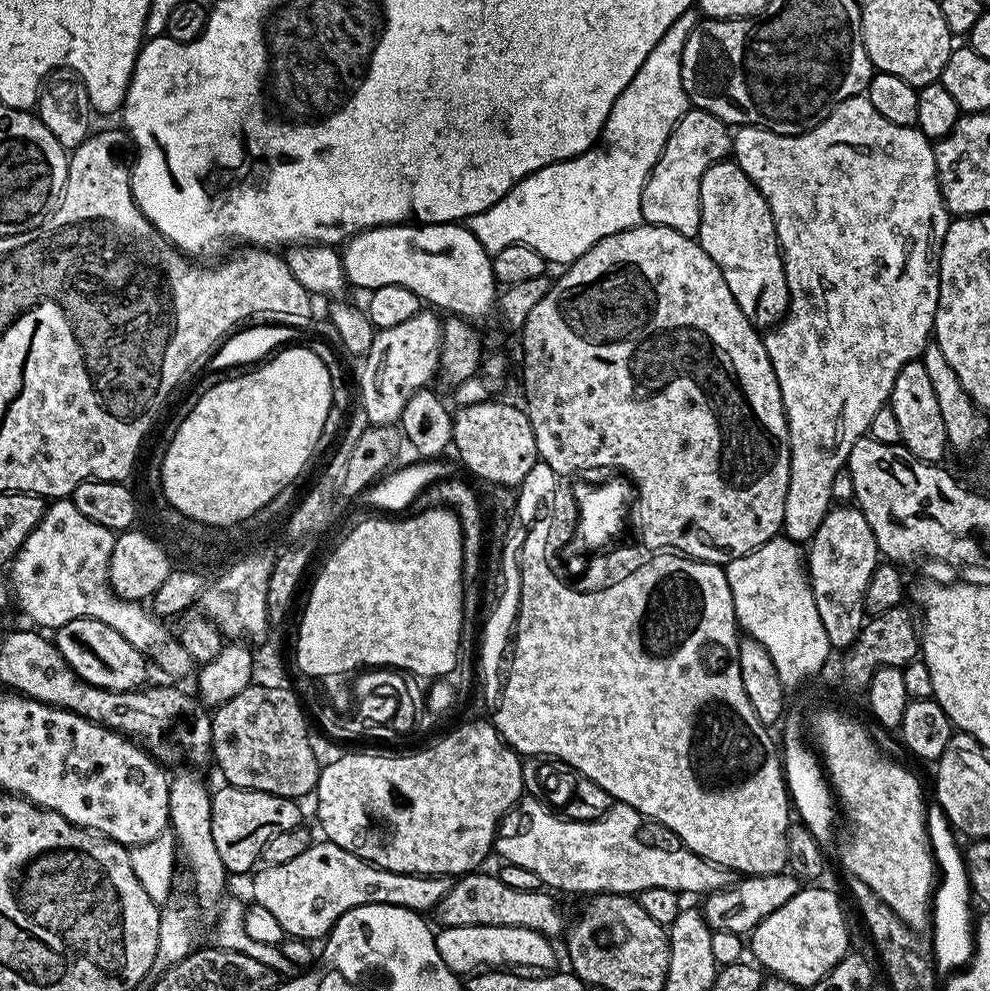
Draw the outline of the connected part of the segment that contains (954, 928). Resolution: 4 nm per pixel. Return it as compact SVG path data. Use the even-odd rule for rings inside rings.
M938 806L927 809L928 843L932 845L932 854L938 869L938 903L932 909L930 921L930 948L934 953L934 963L941 973L948 974L960 970L971 961L974 951L974 916L964 907L970 900L968 870L964 866L961 849L956 849L957 837L948 822L948 817ZM952 968L952 969L951 969Z

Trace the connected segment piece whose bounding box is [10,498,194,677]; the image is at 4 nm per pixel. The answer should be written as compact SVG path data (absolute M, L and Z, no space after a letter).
M56 498L45 507L42 518L34 530L22 542L22 546L10 561L10 592L14 597L14 604L21 608L33 625L41 629L55 630L66 626L66 622L74 622L74 618L94 618L106 622L106 626L114 626L130 646L134 646L145 657L150 658L168 676L193 675L194 661L190 654L186 654L184 645L180 643L175 635L172 636L163 628L161 621L143 603L135 600L121 600L112 591L108 581L110 570L110 554L116 545L117 533L111 532L106 526L98 526L98 522L90 522L78 506L74 506L71 498Z

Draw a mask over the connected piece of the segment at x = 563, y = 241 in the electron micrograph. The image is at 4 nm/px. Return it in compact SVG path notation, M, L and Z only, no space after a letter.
M685 14L672 23L670 30L662 34L654 50L650 50L638 74L634 74L626 90L622 90L622 94L614 102L602 133L603 143L612 144L609 148L596 146L580 156L573 156L570 160L547 164L545 168L539 168L537 172L519 180L497 204L468 217L466 227L477 236L478 242L487 253L494 254L511 244L521 244L530 246L530 250L538 250L540 257L549 265L567 266L573 264L582 254L586 254L586 250L590 250L590 246L594 246L602 238L625 232L627 228L635 228L641 223L640 199L648 174L664 152L674 126L690 107L688 95L682 86L680 55L686 38L698 23L697 17L693 16Z

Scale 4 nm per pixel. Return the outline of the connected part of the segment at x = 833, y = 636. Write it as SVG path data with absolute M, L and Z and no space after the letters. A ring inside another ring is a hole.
M855 506L829 508L822 526L818 526L814 538L807 545L806 571L814 594L814 606L818 606L826 638L830 638L833 649L847 650L864 628L864 595L877 563L874 530L870 530L866 514Z

